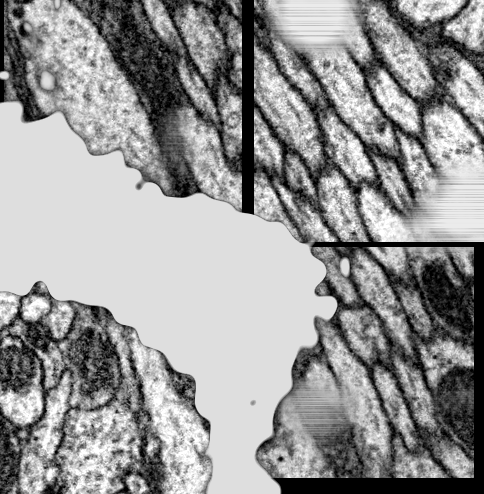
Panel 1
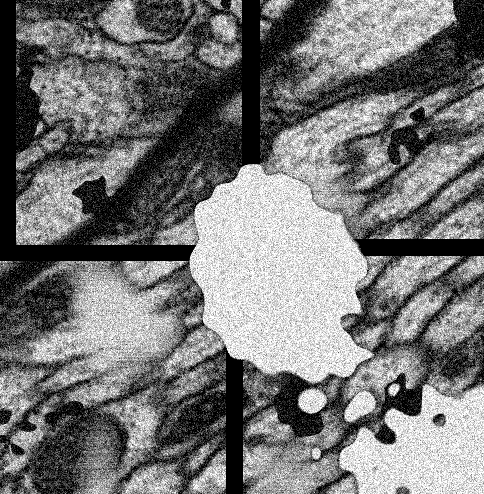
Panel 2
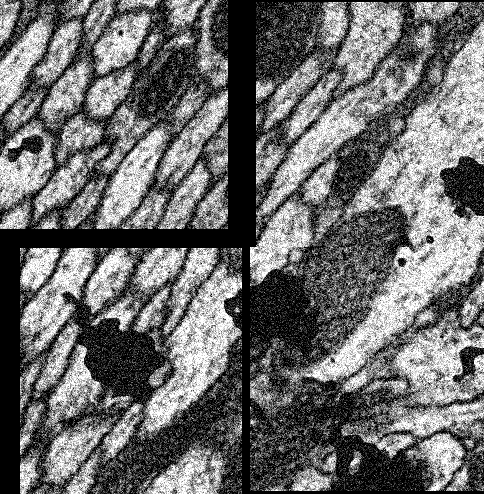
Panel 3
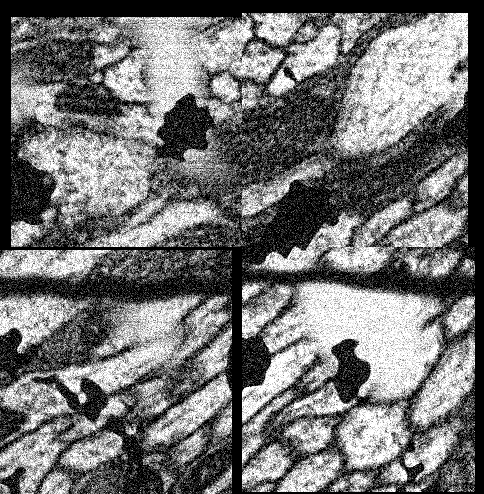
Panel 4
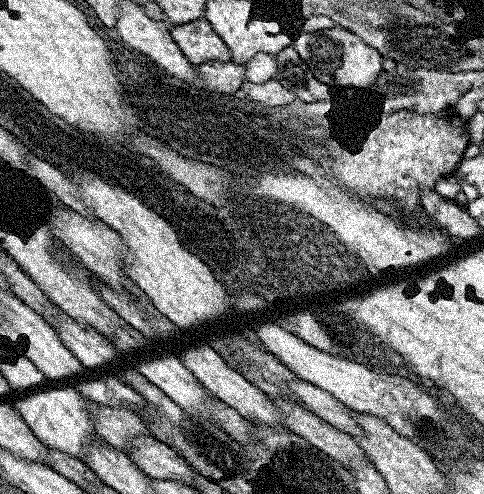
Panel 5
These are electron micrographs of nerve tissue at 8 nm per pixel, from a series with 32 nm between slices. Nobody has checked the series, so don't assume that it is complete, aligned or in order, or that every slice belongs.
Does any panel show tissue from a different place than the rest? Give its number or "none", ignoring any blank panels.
none

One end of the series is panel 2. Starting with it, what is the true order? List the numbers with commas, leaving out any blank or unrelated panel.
2, 1, 3, 5, 4

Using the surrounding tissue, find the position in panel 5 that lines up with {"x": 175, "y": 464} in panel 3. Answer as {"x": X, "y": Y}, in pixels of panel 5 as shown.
{"x": 90, "y": 131}

